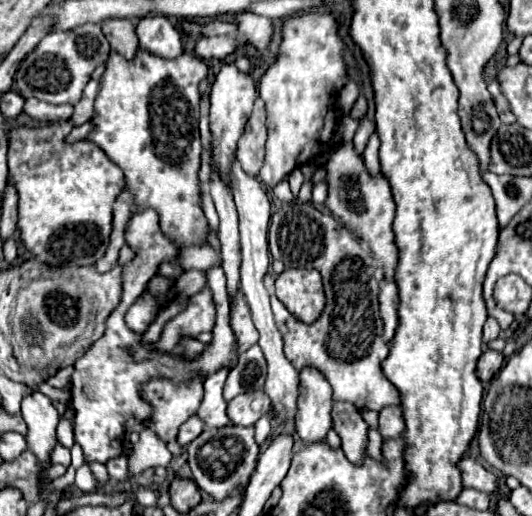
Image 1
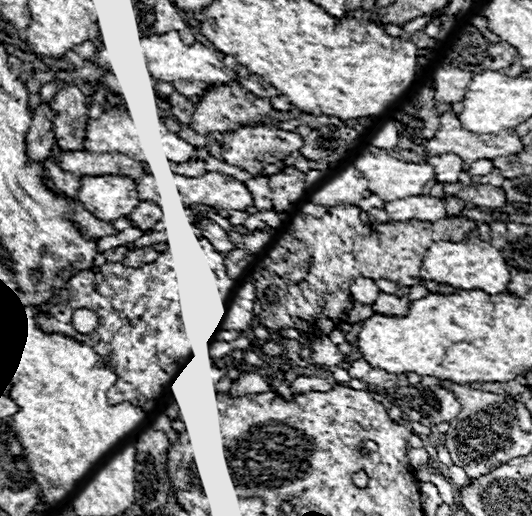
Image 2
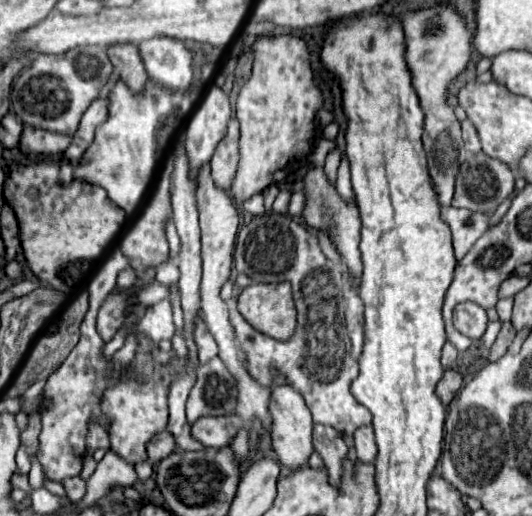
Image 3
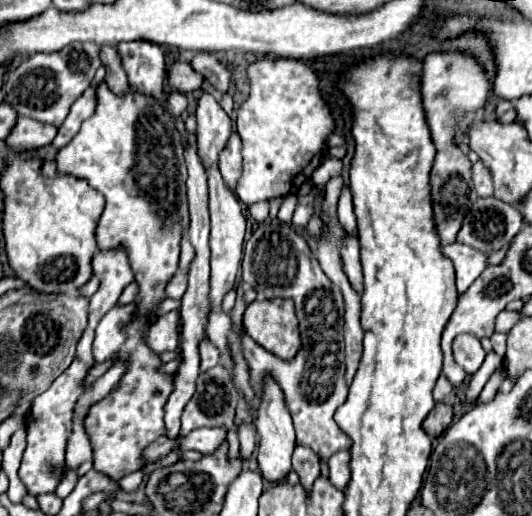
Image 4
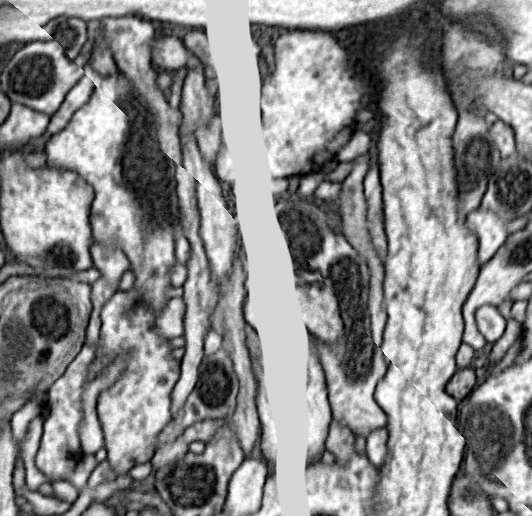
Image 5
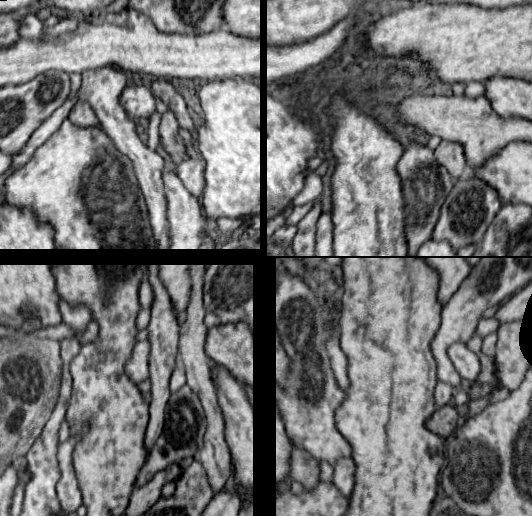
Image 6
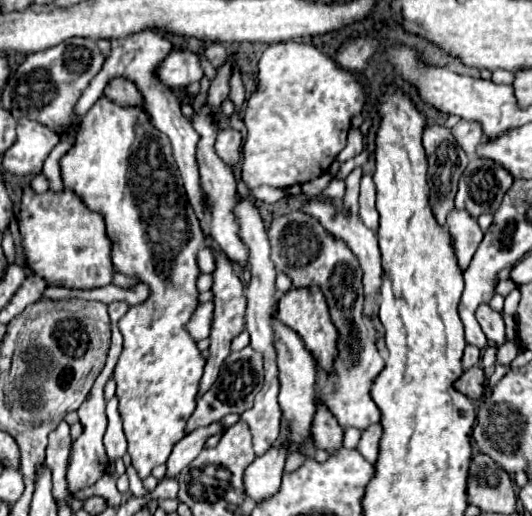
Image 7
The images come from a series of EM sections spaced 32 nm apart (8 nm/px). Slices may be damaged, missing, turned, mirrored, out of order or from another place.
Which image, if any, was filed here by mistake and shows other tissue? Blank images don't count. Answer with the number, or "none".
2

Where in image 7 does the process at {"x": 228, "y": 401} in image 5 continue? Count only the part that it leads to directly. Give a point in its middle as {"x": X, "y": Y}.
{"x": 240, "y": 379}

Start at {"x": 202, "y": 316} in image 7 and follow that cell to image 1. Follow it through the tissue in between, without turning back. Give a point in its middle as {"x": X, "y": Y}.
{"x": 200, "y": 317}

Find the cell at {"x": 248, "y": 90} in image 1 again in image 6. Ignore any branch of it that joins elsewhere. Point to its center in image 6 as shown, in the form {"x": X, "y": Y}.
{"x": 173, "y": 145}

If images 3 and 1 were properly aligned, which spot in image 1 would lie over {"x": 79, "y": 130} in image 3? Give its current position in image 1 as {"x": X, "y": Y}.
{"x": 79, "y": 102}

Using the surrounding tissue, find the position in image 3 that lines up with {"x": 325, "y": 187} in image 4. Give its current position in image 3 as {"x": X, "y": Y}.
{"x": 324, "y": 169}

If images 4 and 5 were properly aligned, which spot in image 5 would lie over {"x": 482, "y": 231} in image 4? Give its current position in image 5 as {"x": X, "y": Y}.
{"x": 507, "y": 192}

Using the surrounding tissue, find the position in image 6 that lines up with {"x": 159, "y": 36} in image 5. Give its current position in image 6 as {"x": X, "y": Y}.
{"x": 132, "y": 87}

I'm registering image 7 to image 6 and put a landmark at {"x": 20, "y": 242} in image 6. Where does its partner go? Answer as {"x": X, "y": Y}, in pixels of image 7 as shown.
{"x": 73, "y": 225}

